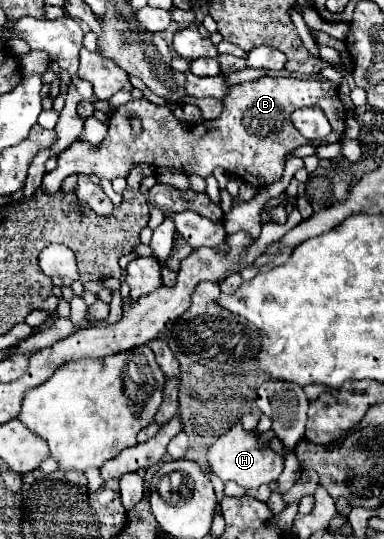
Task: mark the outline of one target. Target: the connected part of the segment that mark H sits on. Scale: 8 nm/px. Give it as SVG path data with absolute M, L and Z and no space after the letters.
M238 422L236 426L232 426L232 430L228 430L208 448L208 464L220 476L222 482L234 480L236 484L240 484L244 488L258 488L262 484L270 484L274 480L278 480L278 476L284 470L284 458L280 454L276 454L270 448L270 444L260 446L258 436L260 436L258 432L246 432L242 428L242 424Z

